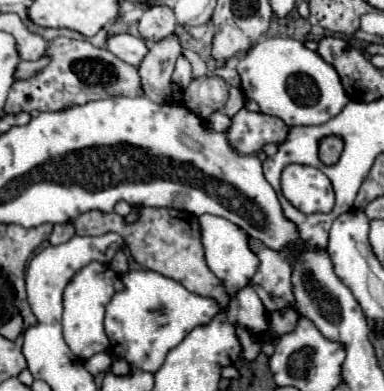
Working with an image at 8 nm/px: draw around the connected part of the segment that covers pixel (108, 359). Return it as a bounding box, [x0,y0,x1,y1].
[85,353,113,375]

